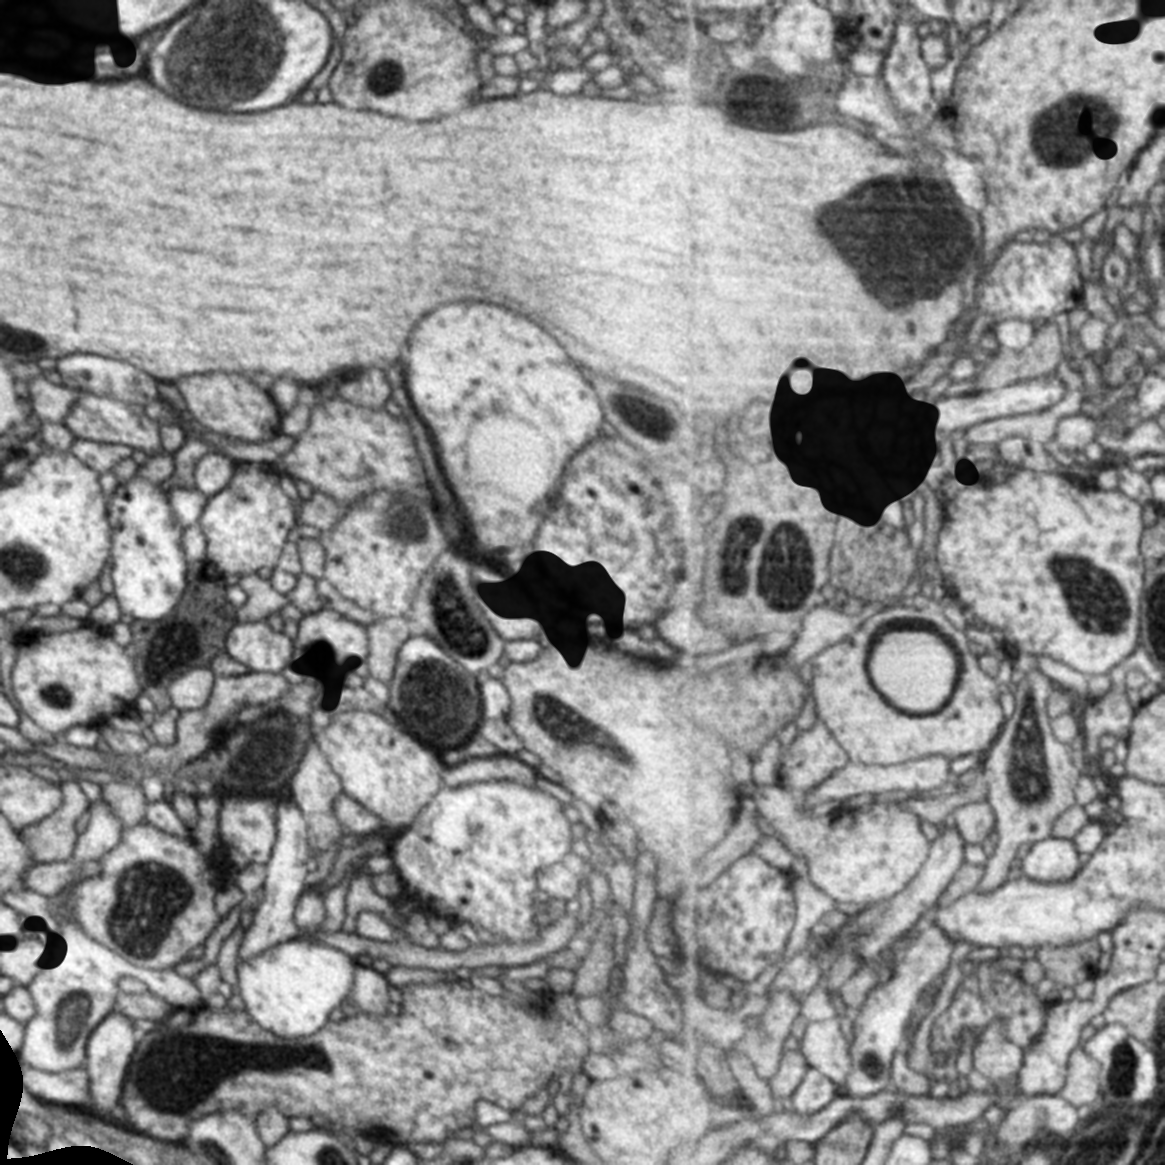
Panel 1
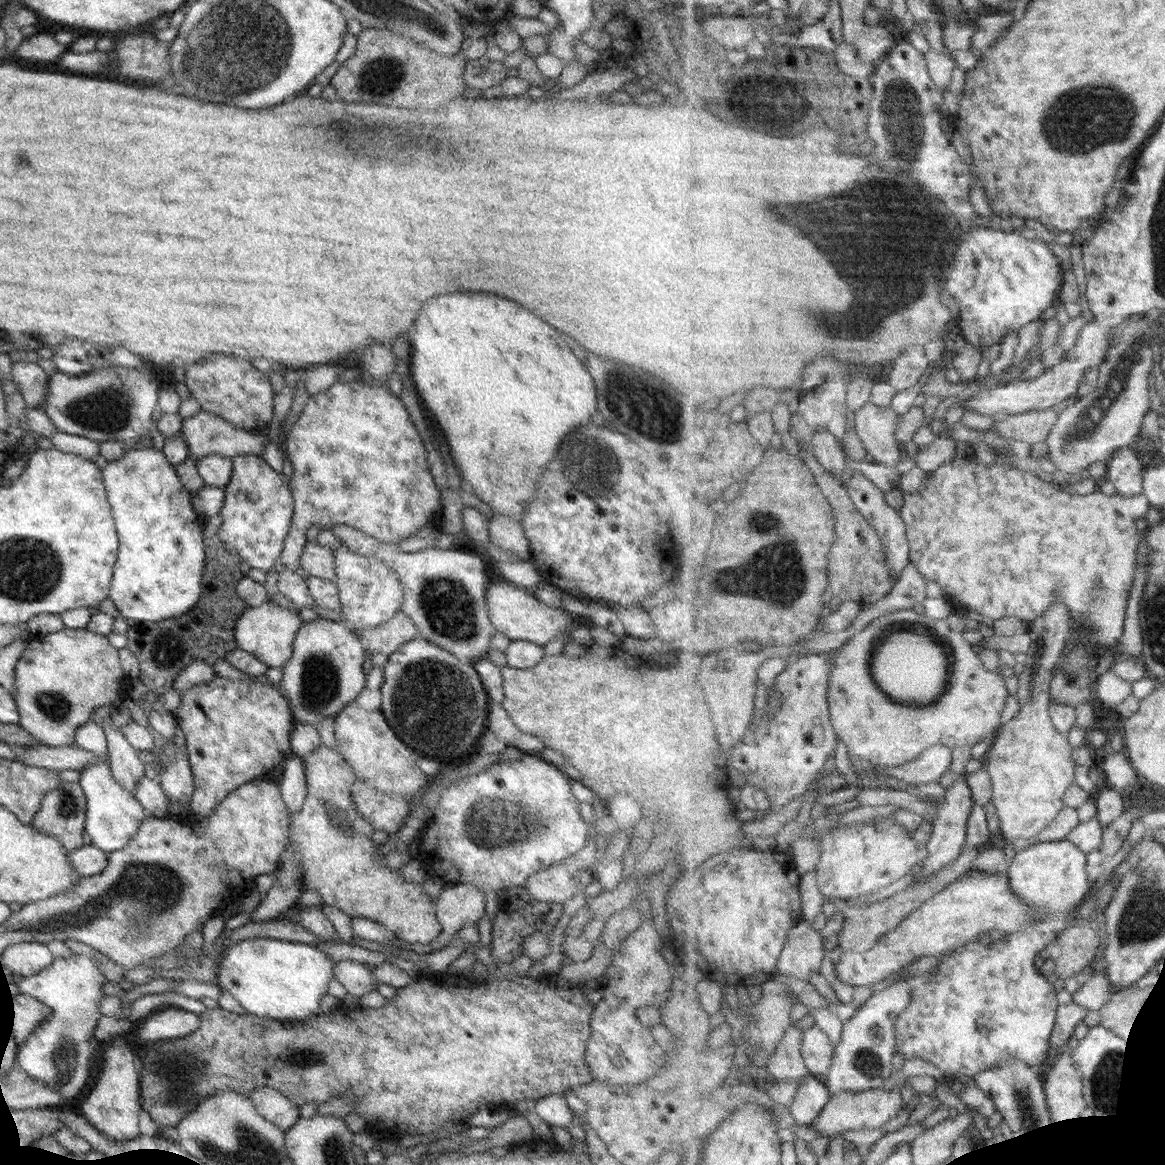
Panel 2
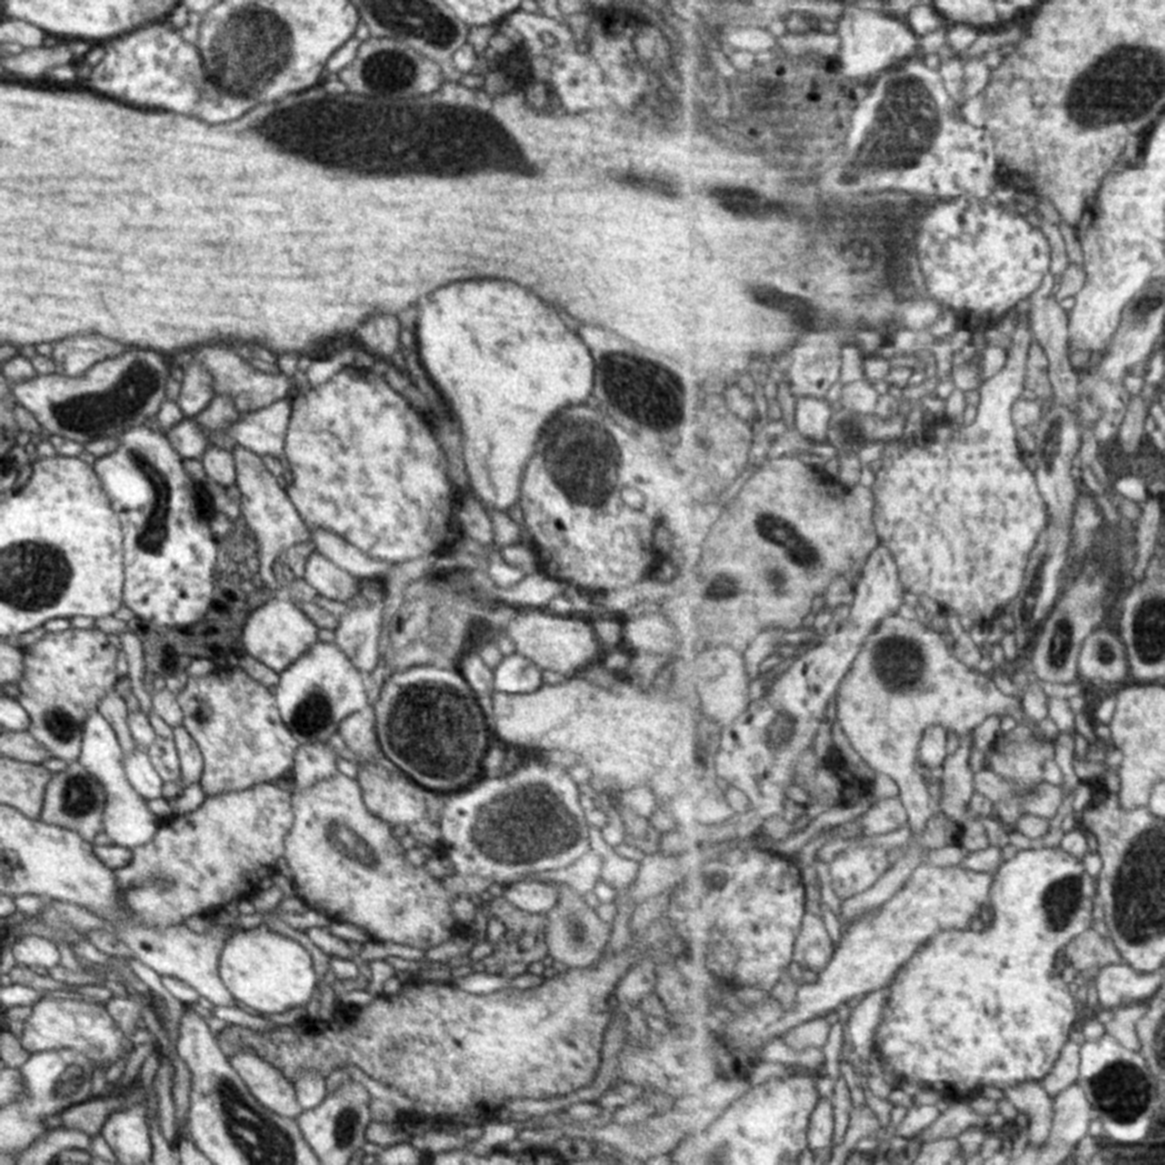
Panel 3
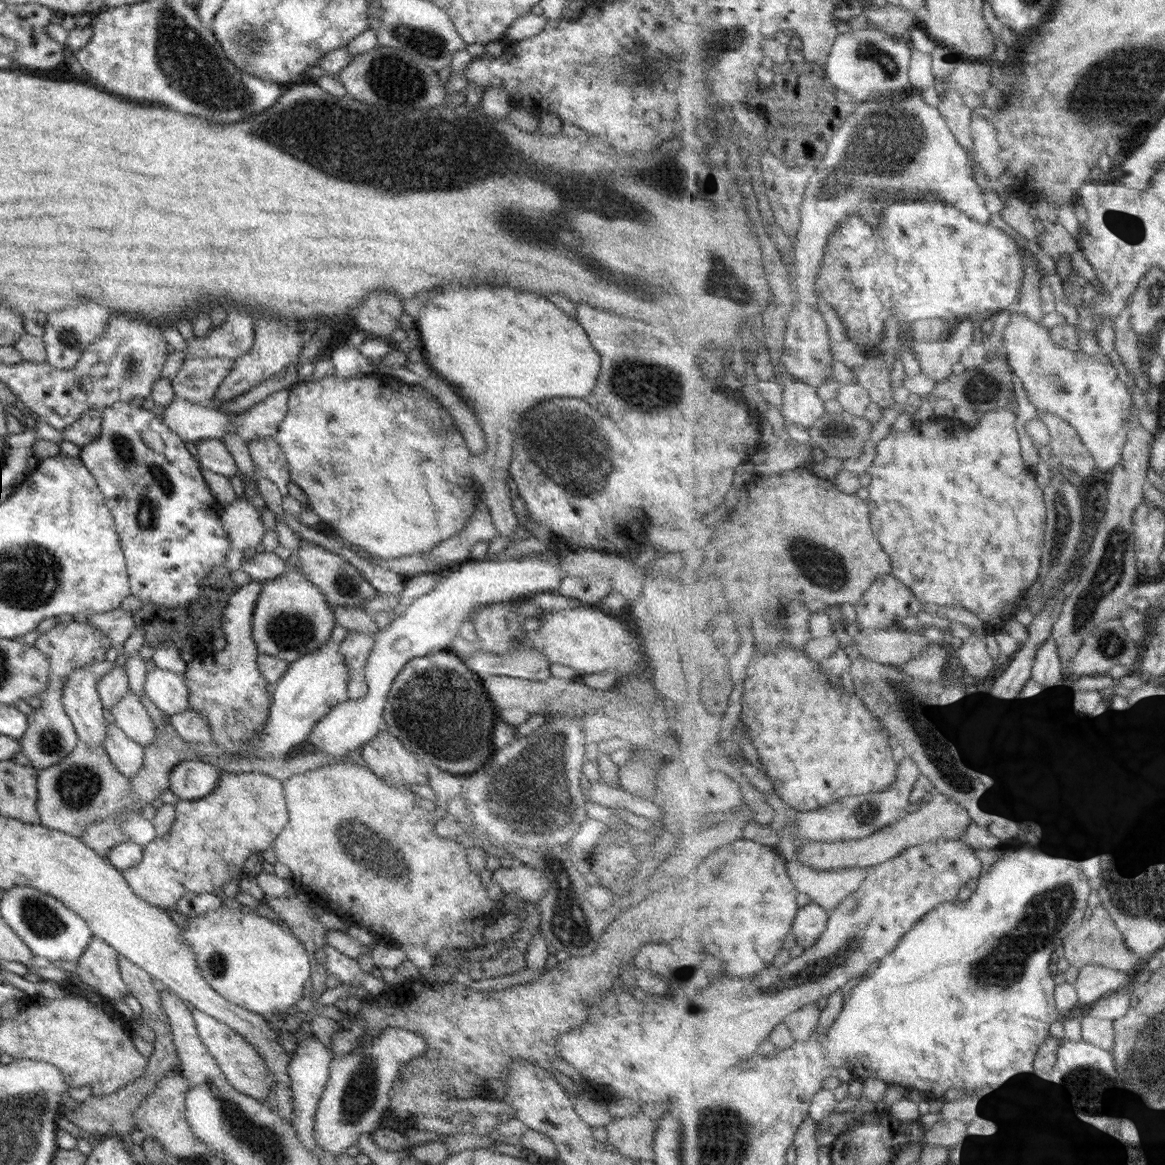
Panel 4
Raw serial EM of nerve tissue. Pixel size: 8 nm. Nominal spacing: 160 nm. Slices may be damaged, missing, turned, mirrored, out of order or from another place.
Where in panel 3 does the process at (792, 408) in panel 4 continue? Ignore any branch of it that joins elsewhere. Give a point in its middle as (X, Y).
(814, 415)

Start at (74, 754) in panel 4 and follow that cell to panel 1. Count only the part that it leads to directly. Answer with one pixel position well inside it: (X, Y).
(52, 841)

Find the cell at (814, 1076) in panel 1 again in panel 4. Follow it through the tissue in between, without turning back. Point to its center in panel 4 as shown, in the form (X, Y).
(807, 1162)

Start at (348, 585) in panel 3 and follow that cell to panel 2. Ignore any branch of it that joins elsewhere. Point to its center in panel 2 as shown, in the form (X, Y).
(317, 561)

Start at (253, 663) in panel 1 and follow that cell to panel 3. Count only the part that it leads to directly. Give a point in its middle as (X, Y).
(274, 635)

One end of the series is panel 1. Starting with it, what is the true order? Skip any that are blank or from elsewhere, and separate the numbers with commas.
1, 2, 3, 4

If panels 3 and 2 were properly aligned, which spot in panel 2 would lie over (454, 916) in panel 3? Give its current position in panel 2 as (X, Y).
(457, 906)

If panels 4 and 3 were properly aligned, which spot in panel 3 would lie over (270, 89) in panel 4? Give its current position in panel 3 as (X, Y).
(274, 93)

